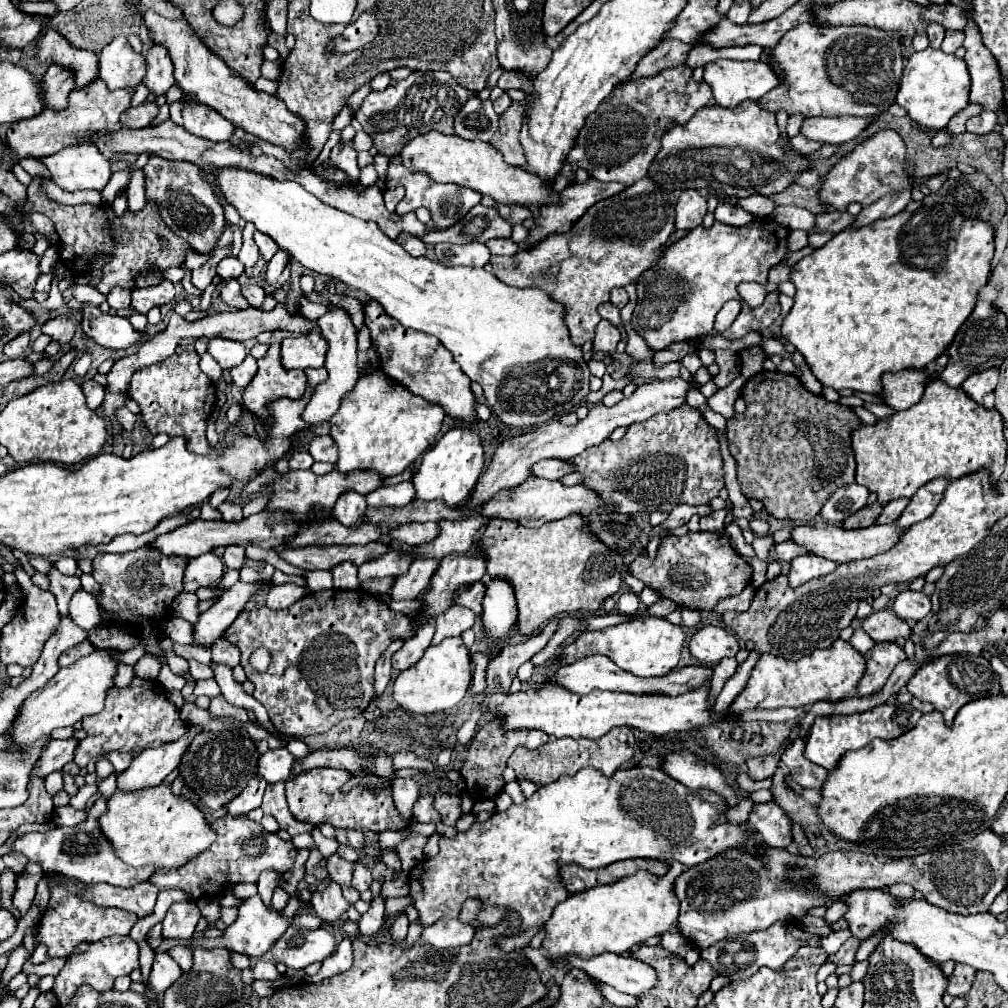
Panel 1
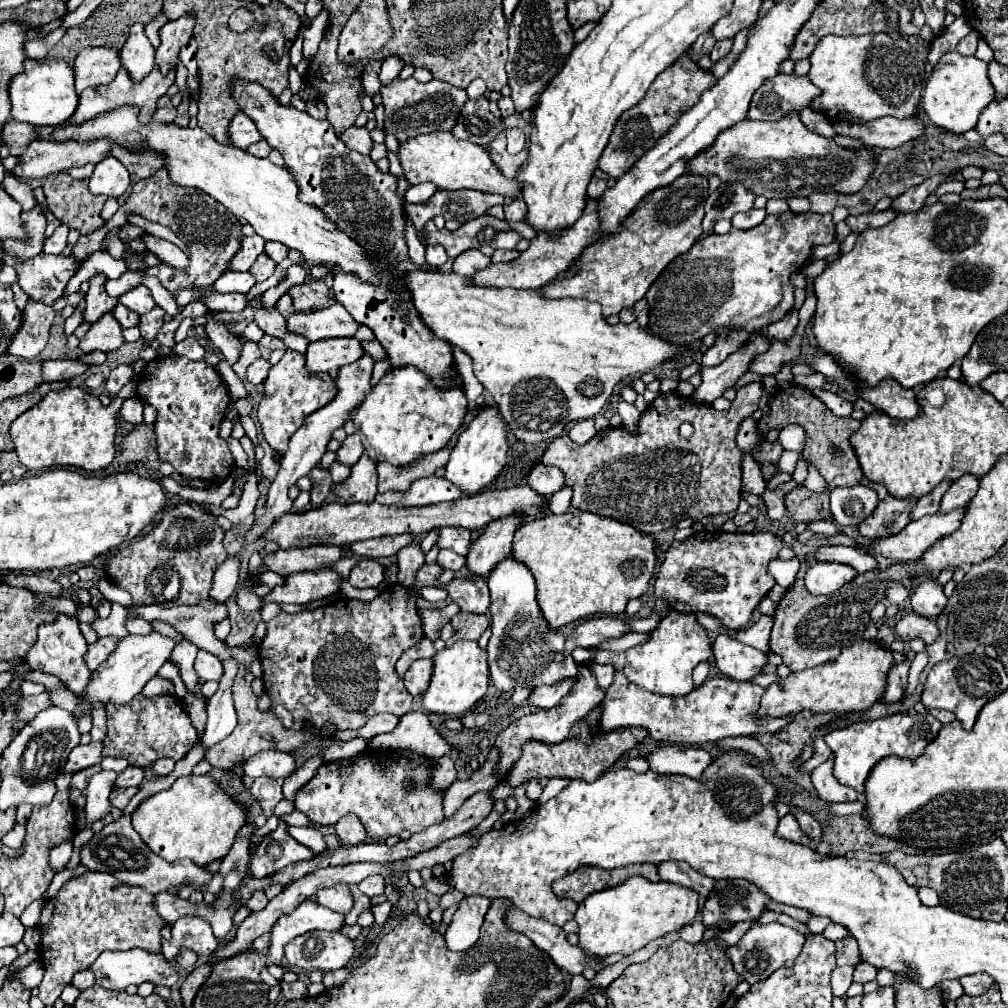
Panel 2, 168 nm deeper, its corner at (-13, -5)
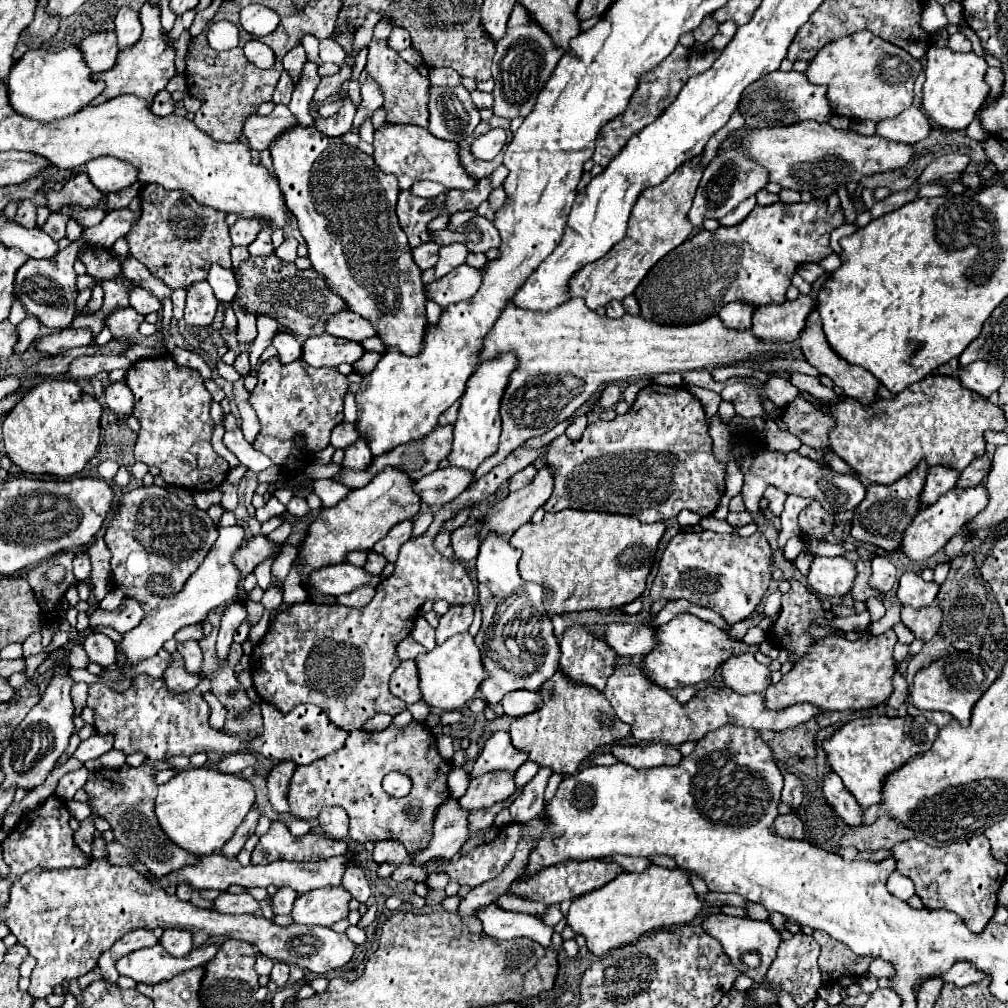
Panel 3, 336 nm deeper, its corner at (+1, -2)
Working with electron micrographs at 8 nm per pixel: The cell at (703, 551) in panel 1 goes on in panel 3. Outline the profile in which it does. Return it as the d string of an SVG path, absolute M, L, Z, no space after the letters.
M679 532L667 546L651 586L653 600L685 598L723 614L729 624L749 618L771 582L771 546L761 532L749 538L717 532Z

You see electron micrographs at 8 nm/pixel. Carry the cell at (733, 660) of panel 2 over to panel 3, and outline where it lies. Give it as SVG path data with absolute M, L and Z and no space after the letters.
M733 656L721 666L725 684L737 694L765 692L771 686L771 670L755 660L755 656Z

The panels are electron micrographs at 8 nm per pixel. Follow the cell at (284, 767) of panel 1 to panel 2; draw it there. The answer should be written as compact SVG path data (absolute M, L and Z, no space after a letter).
M261 751L257 755L253 755L251 759L247 759L243 763L245 775L247 777L271 777L271 779L279 779L279 777L289 777L295 769L295 757L291 753L281 753L281 751Z

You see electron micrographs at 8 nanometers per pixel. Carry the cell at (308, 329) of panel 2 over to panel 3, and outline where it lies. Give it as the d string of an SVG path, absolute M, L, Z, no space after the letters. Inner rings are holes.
M345 310L337 316L333 316L329 320L329 324L325 326L325 332L333 334L333 336L343 336L343 334L351 334L351 336L345 336L347 340L355 340L355 342L363 342L365 338L373 338L377 336L375 328L365 320L361 318L359 314L351 312L351 310ZM355 334L361 334L361 336L355 336Z

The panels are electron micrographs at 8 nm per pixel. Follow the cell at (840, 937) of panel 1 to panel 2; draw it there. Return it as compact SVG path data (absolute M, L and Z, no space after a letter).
M843 966L836 967L830 978L832 993L834 996L843 997L850 985L852 984L852 977L855 967Z

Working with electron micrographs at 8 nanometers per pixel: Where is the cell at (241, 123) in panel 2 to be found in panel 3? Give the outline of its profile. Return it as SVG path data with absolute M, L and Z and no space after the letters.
M277 104L275 110L269 116L253 114L245 122L245 136L253 150L261 152L269 148L281 134L285 134L289 128L298 125L299 122L284 104Z

